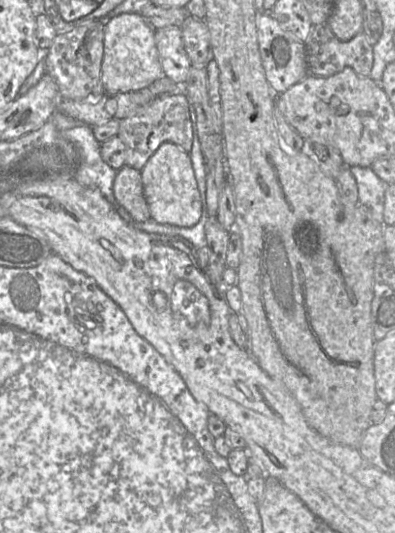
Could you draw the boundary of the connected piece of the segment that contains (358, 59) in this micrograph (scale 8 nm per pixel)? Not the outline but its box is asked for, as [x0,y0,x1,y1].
[304,22,373,77]

